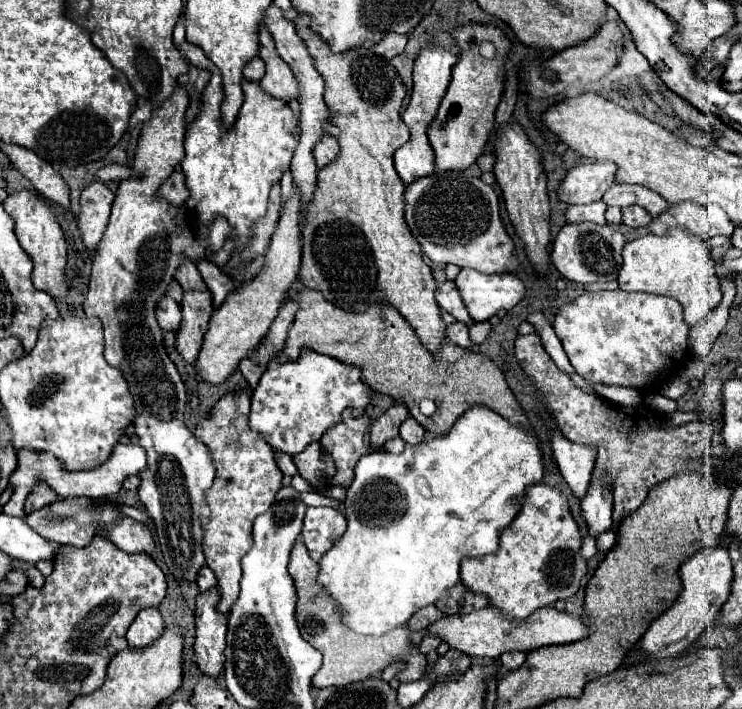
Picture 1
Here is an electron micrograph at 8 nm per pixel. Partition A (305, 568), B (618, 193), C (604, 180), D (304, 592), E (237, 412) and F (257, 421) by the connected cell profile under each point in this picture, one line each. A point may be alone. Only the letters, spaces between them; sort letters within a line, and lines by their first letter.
A D
B
C
E
F

